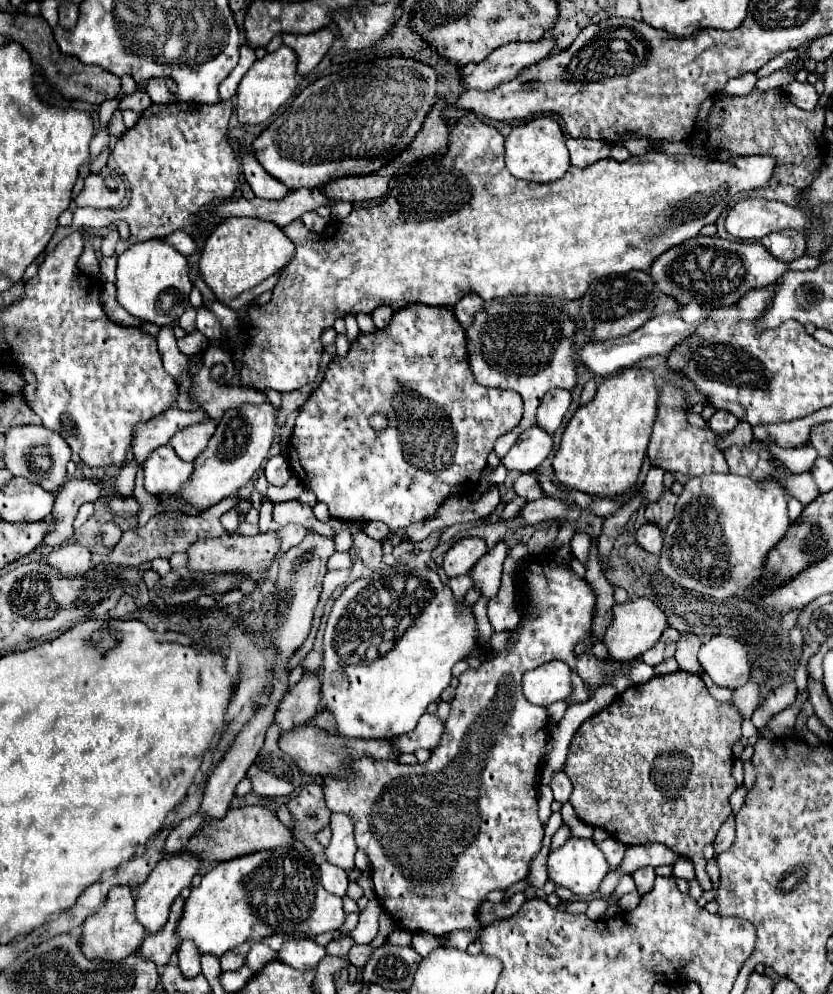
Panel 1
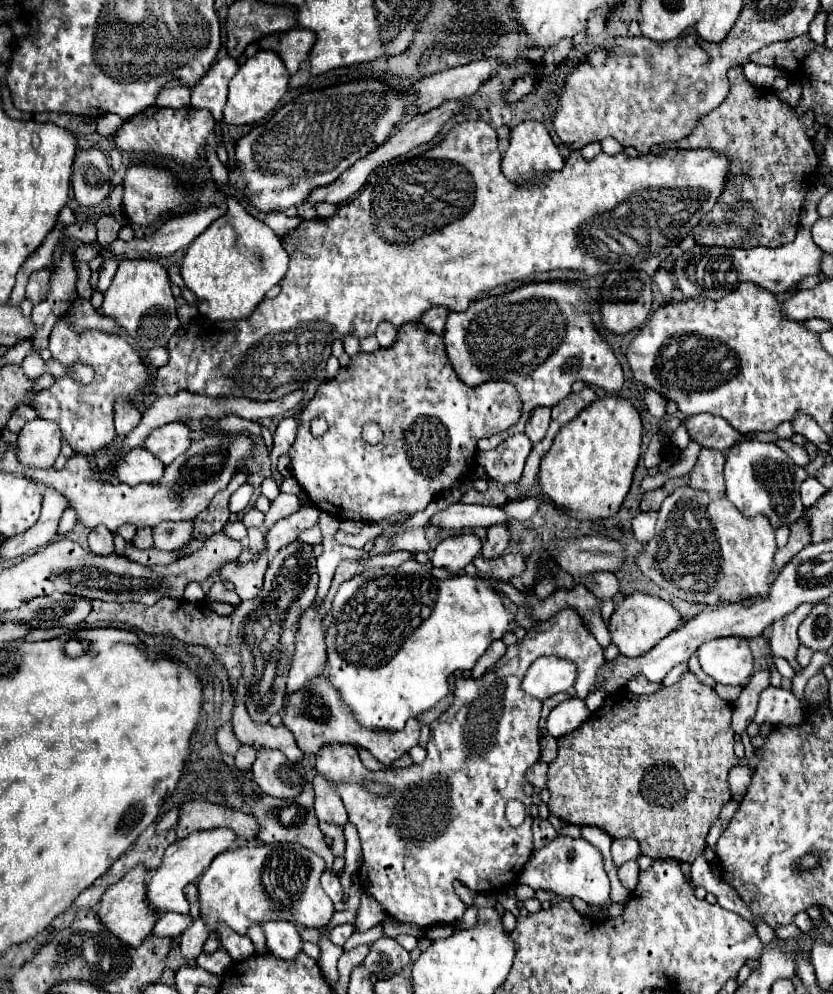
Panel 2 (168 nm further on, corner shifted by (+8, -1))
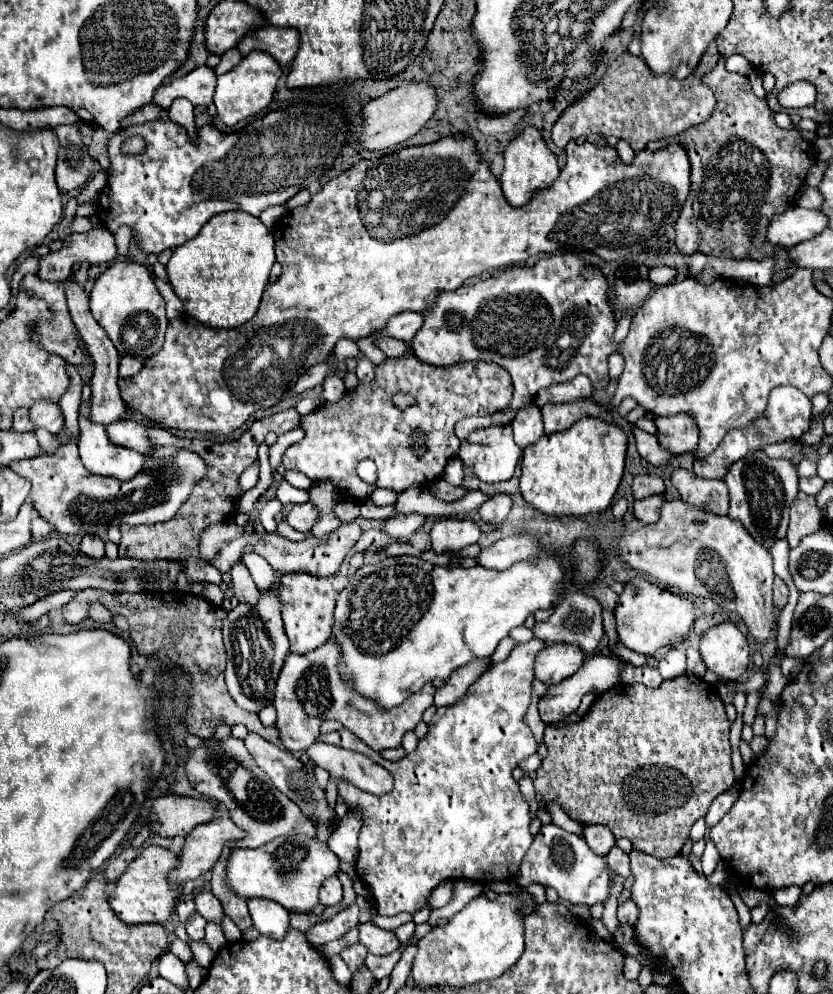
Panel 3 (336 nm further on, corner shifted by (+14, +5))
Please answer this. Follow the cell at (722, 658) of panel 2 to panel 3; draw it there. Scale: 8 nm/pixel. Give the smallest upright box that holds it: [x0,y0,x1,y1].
[700,620,750,680]

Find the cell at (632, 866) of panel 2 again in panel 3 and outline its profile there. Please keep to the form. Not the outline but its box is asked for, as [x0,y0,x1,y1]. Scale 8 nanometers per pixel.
[606,846,630,878]

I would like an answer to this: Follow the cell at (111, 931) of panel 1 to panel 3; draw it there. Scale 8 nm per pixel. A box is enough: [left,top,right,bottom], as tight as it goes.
[108,846,180,924]

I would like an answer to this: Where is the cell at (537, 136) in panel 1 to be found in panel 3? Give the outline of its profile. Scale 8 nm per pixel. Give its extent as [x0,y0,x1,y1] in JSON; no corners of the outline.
[500,126,560,206]

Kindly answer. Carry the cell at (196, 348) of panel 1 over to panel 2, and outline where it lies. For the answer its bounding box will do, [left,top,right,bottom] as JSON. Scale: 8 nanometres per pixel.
[146,346,168,366]

